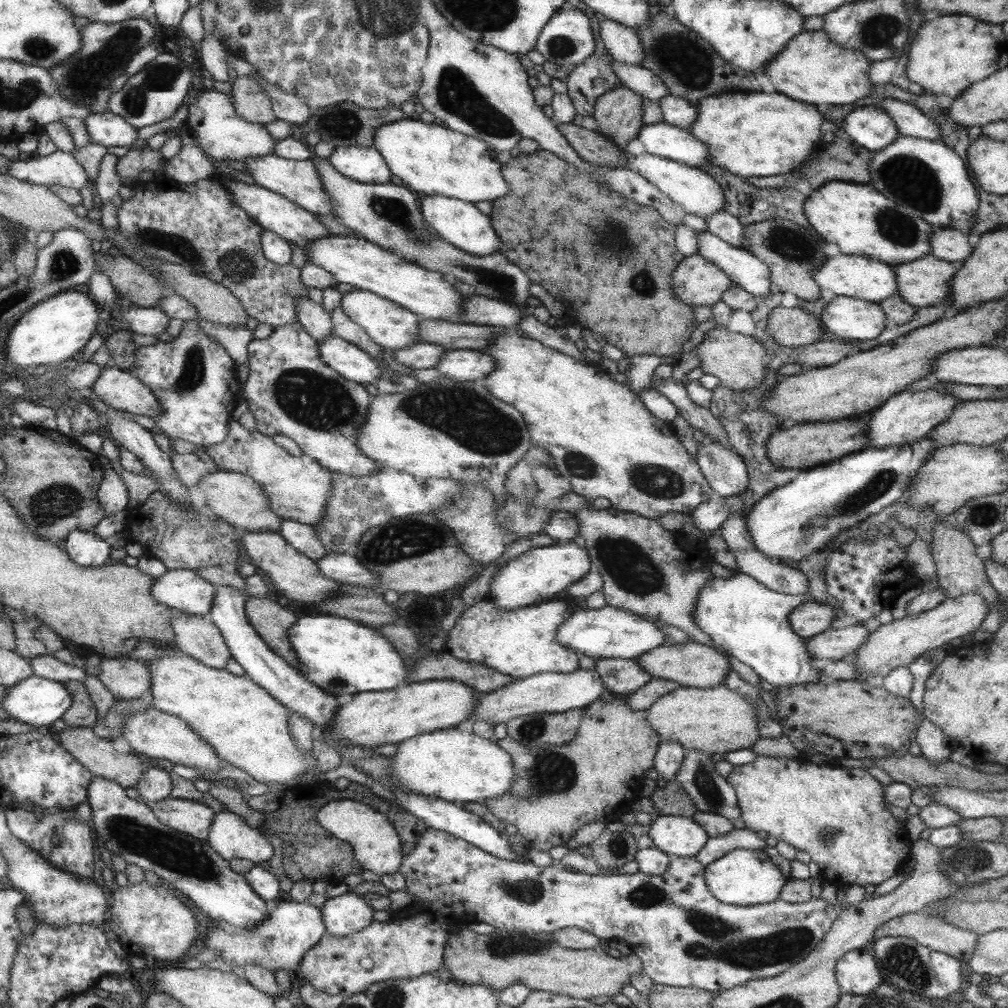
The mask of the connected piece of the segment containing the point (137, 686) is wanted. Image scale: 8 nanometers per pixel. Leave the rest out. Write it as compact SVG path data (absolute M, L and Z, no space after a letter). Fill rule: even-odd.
M101 657L99 678L115 700L133 700L147 696L151 686L149 667L142 659Z

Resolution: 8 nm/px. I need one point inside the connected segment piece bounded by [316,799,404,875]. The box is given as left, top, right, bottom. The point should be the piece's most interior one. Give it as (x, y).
(374, 843)

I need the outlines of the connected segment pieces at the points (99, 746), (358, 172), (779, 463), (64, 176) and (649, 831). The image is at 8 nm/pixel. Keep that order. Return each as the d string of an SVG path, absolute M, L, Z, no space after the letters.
M66 726L60 731L61 744L71 753L79 762L83 763L87 769L93 771L94 775L105 777L111 781L121 783L126 789L137 785L137 780L141 777L141 760L135 758L133 754L121 754L115 750L113 743L109 739L101 738L95 734L93 729L87 727L69 727Z
M335 147L329 157L333 169L347 178L369 184L387 184L392 171L385 165L384 158L375 147Z
M837 420L830 422L805 422L789 429L776 431L769 436L765 455L778 469L813 469L829 465L847 453L862 451L868 446L867 420Z
M59 150L37 159L13 161L9 165L9 175L48 187L61 185L81 190L91 184L87 169L77 161L77 157Z
M677 815L654 816L653 821L646 828L645 834L653 844L653 848L662 850L670 857L693 857L708 839L708 833L691 817Z

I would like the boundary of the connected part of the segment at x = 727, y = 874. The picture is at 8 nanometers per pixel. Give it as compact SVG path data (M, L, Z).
M733 848L715 862L704 866L704 879L708 891L719 902L743 907L774 902L780 897L787 880L763 849L743 848Z

